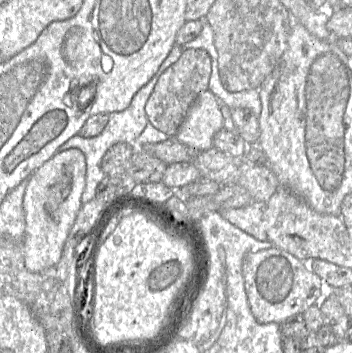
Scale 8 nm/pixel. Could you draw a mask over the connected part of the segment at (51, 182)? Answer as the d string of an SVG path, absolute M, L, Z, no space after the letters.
M77 148L56 153L29 177L29 183L23 197L25 232L22 239L22 249L25 267L30 272L43 271L59 262L69 231L82 206L81 197L85 185L86 158L84 153Z

